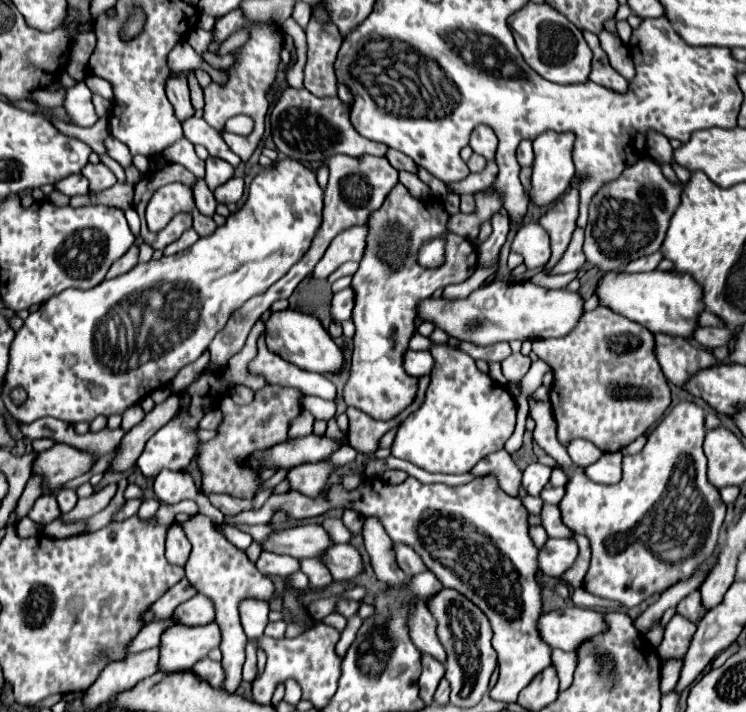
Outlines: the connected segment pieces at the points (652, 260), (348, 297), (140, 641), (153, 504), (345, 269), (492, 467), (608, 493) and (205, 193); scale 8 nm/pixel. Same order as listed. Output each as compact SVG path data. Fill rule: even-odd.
M654 252L654 254L650 254L650 256L646 256L646 258L634 260L632 264L626 264L626 266L622 268L622 272L624 272L624 274L652 272L652 270L656 270L656 268L658 268L658 264L660 264L660 260L662 260L662 258L664 258L664 254L662 254L662 252Z
M346 288L346 290L338 292L338 294L334 294L332 308L330 308L332 320L336 320L336 322L350 320L352 308L354 308L354 292L352 292L352 288Z
M172 618L168 620L154 620L152 624L146 624L134 638L132 642L126 646L128 654L138 654L144 652L148 648L154 648L160 644L160 632L164 632L164 628L168 628L168 624L174 624Z
M155 498L144 499L137 513L138 518L142 521L147 521L156 514L159 506L160 503Z
M350 262L350 264L342 264L338 270L332 273L332 276L328 276L328 282L336 282L339 278L343 276L354 276L358 270L358 264L356 262Z
M498 450L498 452L492 452L492 454L484 456L470 472L474 476L494 474L504 492L508 492L510 496L518 496L522 472L518 470L518 466L514 464L512 456L506 450Z
M680 402L674 406L672 412L650 432L644 450L636 456L624 456L622 480L610 486L588 480L582 474L582 468L570 460L566 448L556 440L556 422L550 404L530 404L530 416L536 422L534 442L548 456L556 458L568 476L566 494L560 502L562 522L576 534L584 534L592 546L592 562L584 578L584 588L588 592L614 600L624 608L632 608L652 594L664 592L678 580L690 576L692 570L712 556L726 516L726 504L722 502L718 488L714 488L706 478L706 456L702 450L706 426L704 410L700 406L694 402ZM682 474L686 474L684 480L688 480L688 488L668 486L672 476L678 476L682 482ZM696 492L710 512L710 528L704 506L696 502ZM650 494L658 494L658 498L664 494L662 500L654 502L654 508L648 506L648 500L652 500Z
M198 178L192 186L192 192L194 192L194 200L196 200L196 206L202 214L206 216L212 216L214 210L216 210L216 200L212 196L212 190L206 186L204 178Z

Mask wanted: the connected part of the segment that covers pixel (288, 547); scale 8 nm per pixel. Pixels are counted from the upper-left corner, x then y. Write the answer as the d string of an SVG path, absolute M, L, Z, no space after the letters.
M294 526L274 532L268 542L262 544L264 550L276 554L288 554L298 560L318 558L332 546L330 534L320 526Z

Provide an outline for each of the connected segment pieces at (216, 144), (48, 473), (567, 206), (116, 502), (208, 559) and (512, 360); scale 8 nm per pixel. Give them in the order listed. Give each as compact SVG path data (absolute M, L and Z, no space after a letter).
M190 116L182 122L182 130L184 136L192 142L192 144L202 144L206 146L206 150L210 152L210 156L214 158L222 158L226 162L230 162L232 166L238 166L240 162L236 162L234 152L228 148L228 144L224 142L222 134L218 130L214 130L212 126L208 126L202 118Z
M54 444L50 450L36 454L36 460L32 462L32 476L42 478L44 492L54 492L68 480L88 472L92 464L94 460L90 454L68 444Z
M570 188L538 220L540 226L552 236L552 258L544 266L544 272L552 270L556 266L556 262L562 258L562 254L566 252L572 232L576 228L576 218L578 218L578 192L574 188Z
M121 479L117 483L117 486L117 492L109 505L101 512L95 514L94 516L91 516L86 520L86 532L94 532L109 525L114 515L118 513L118 511L126 501L123 494L128 486L127 479Z
M196 514L186 522L180 522L182 530L186 532L186 538L192 544L192 554L190 554L190 562L186 566L186 578L188 582L196 588L198 594L204 594L212 600L214 610L216 610L216 618L214 622L220 626L222 632L222 640L220 640L220 652L222 652L222 668L224 668L224 682L222 682L222 690L232 694L238 690L240 682L242 682L242 664L244 664L244 646L246 646L246 636L244 630L240 626L240 602L248 600L248 598L256 598L256 600L264 600L264 602L272 602L274 598L274 582L260 574L254 564L248 560L246 552L236 548L224 534L220 534L220 530L216 528L216 524L204 516L204 514Z
M512 354L506 360L502 360L502 372L510 382L520 382L528 372L528 368L530 368L530 358L522 354Z

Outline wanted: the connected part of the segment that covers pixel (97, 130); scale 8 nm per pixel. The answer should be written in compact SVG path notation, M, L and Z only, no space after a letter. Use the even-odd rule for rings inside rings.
M48 118L62 134L68 134L68 136L74 136L78 140L84 140L98 156L104 156L108 154L106 152L106 146L104 146L104 138L110 136L110 128L108 128L108 120L106 118L100 118L94 126L90 128L80 128L80 126L72 126L72 124L66 124L58 118Z

